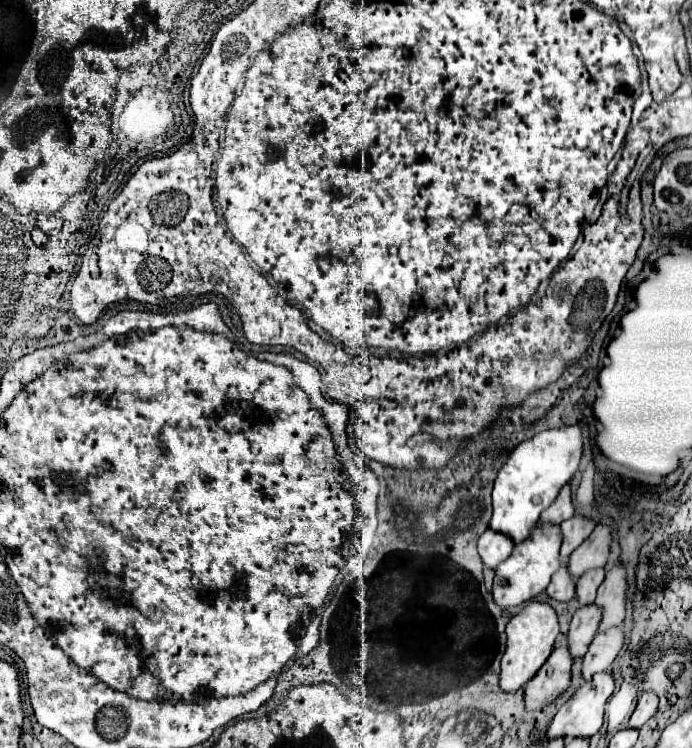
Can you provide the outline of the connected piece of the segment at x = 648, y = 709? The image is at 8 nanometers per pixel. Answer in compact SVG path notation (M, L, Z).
M652 692L642 694L640 700L638 700L638 706L634 710L634 714L630 716L630 720L626 724L626 728L640 728L644 722L648 722L654 716L656 706L658 706L658 700L656 700L656 696Z

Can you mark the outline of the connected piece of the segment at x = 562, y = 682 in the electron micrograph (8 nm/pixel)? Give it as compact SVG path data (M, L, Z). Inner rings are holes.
M558 638L554 652L550 654L542 670L538 670L538 676L534 676L534 680L530 680L530 684L526 684L524 688L526 710L528 712L542 710L550 702L554 702L560 694L568 690L570 680L572 680L572 658L566 648L566 638L564 640Z

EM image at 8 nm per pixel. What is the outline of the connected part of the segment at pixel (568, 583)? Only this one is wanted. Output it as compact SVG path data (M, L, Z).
M562 566L556 574L554 574L554 580L550 582L550 586L546 588L546 596L548 598L554 598L558 602L568 602L574 598L574 580L572 576L568 576L568 570L566 566Z

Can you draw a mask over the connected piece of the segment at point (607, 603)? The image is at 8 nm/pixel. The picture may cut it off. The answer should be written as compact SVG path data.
M618 562L604 578L598 588L596 606L602 608L602 620L598 632L606 632L612 626L620 626L624 620L624 604L626 604L626 570Z

